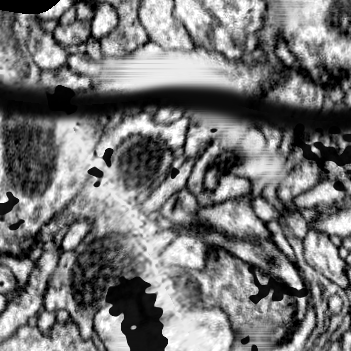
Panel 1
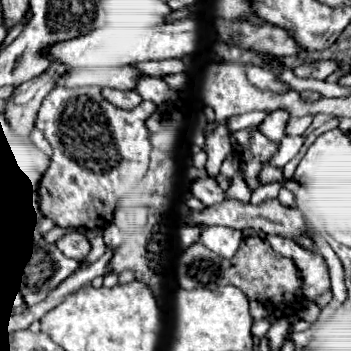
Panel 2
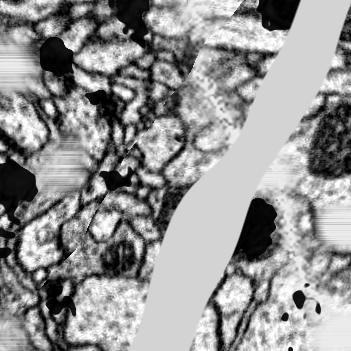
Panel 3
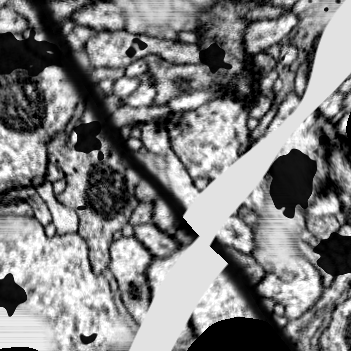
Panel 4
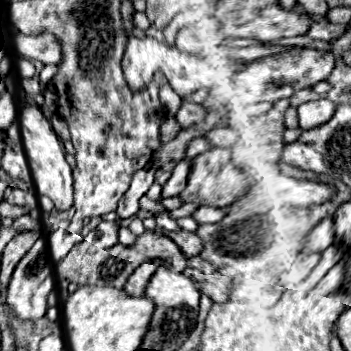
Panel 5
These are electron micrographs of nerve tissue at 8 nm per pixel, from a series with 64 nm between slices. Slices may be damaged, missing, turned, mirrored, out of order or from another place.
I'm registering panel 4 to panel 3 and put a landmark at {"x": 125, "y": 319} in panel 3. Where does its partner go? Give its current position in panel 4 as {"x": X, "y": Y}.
{"x": 226, "y": 302}

